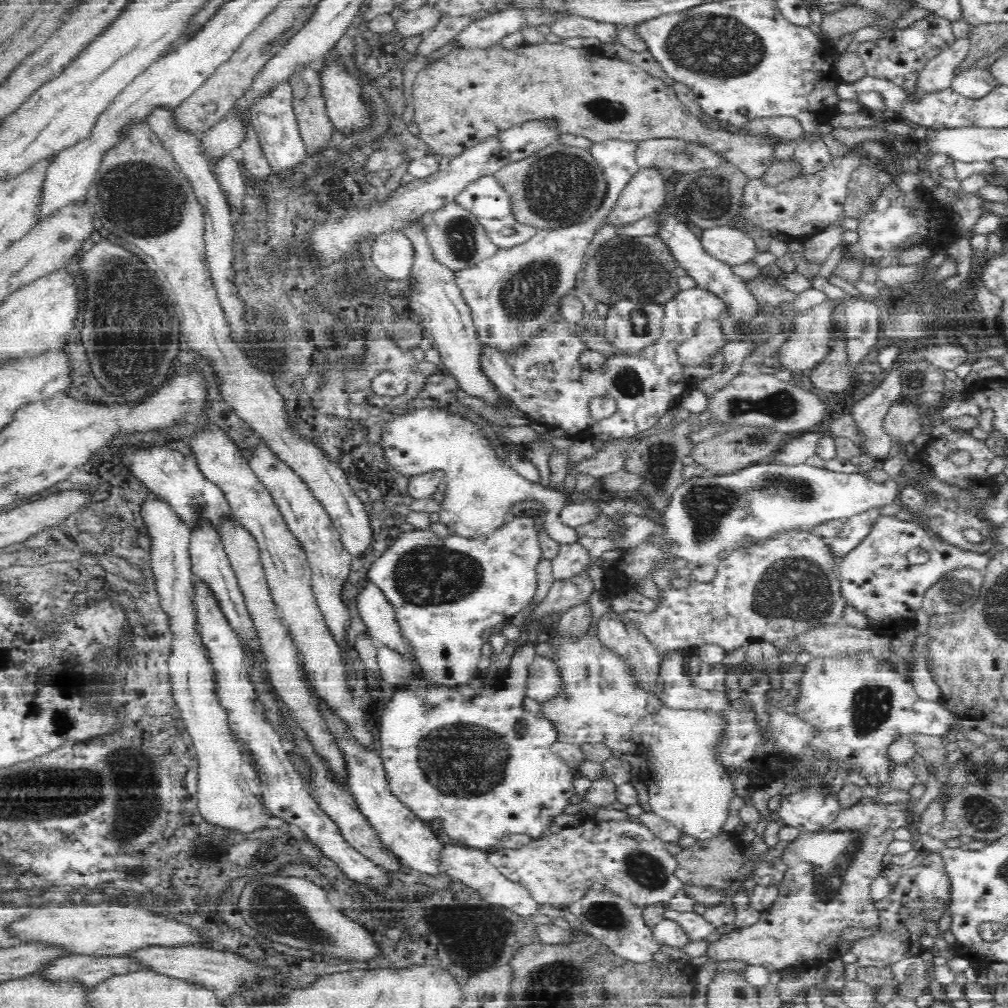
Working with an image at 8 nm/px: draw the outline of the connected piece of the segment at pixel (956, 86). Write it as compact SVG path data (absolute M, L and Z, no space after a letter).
M971 67L956 73L951 82L951 89L960 96L975 99L988 94L996 85L998 84L990 78L988 68Z

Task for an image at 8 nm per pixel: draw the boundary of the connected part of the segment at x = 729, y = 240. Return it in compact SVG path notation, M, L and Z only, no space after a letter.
M732 226L704 230L700 240L708 254L731 267L748 265L758 254L756 242Z

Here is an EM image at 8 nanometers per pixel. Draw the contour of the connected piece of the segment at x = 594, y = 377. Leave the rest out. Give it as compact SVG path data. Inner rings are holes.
M698 286L680 291L663 306L663 309L665 315L661 323L662 335L657 342L648 346L637 356L621 353L611 355L604 369L599 372L586 372L578 367L578 354L586 346L576 338L577 324L568 323L566 318L558 318L548 320L542 326L542 330L536 331L530 338L520 343L520 346L510 350L491 346L490 343L481 343L479 347L480 373L505 396L506 403L513 409L520 410L534 424L545 426L548 430L554 428L564 432L564 437L575 440L604 434L609 439L615 440L633 438L643 430L648 428L653 430L653 426L668 411L680 409L682 398L676 398L676 396L684 396L688 392L688 386L684 382L686 366L681 362L678 350L697 334L700 324L710 319L719 319L725 312L725 306L718 298ZM594 396L612 396L617 401L616 414L609 418L594 419L588 407Z

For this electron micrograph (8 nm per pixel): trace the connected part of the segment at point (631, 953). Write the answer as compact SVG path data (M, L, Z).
M609 889L588 890L580 900L569 905L577 922L587 933L601 940L617 956L632 962L648 962L660 950L653 936L652 927L646 924L641 915L643 907L636 906L632 901L621 898Z

